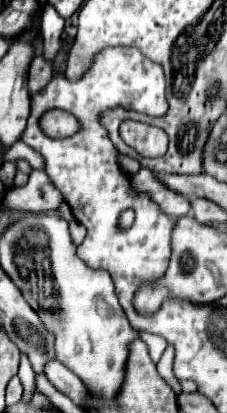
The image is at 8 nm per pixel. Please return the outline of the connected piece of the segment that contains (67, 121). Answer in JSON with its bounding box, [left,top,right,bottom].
[40,111,78,139]

